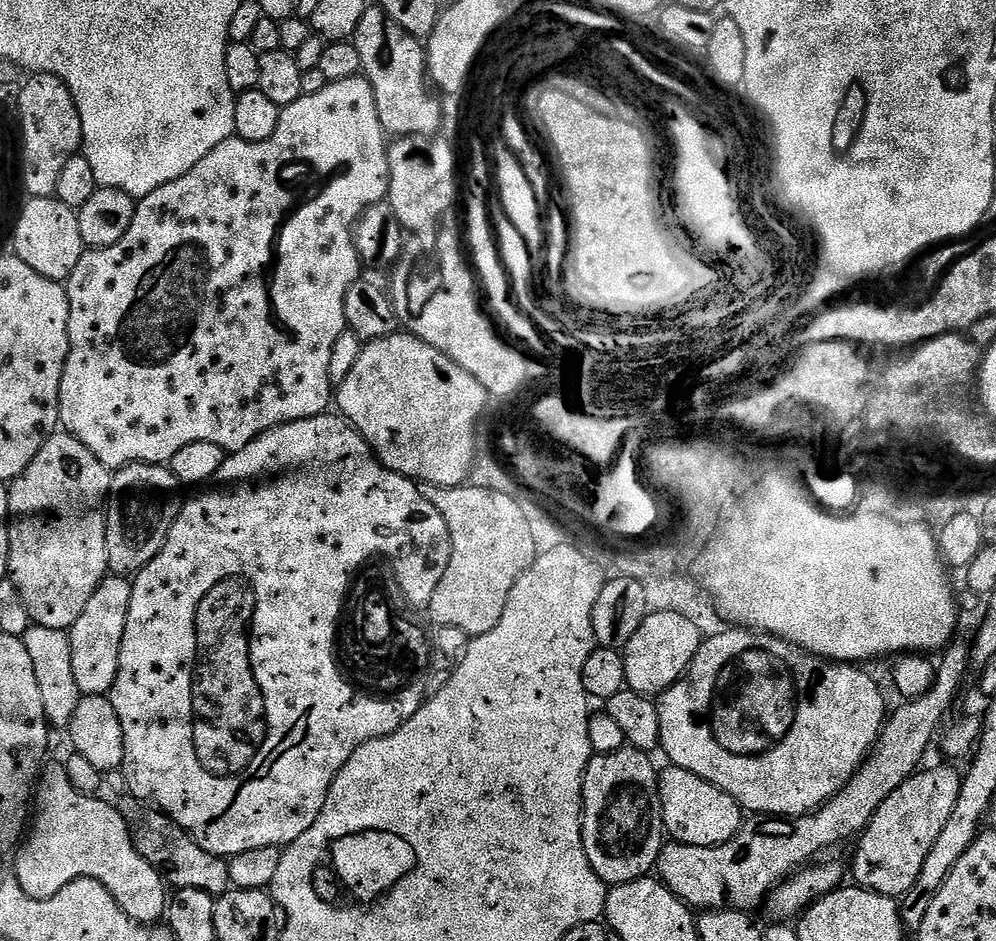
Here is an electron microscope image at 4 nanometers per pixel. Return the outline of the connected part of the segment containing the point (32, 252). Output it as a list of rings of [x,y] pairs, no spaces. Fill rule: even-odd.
[[[55,198],[31,203],[31,207],[24,214],[24,220],[21,220],[19,248],[24,259],[28,260],[38,274],[42,274],[42,278],[67,281],[86,251],[82,242],[82,230],[78,230],[77,209],[66,206]]]

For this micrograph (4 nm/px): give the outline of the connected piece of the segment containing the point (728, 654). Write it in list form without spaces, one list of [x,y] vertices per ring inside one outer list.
[[[751,628],[727,629],[729,632],[720,632],[703,641],[694,654],[690,666],[684,671],[680,681],[660,693],[656,700],[658,722],[660,723],[660,748],[668,755],[667,763],[673,768],[690,770],[690,774],[698,774],[706,782],[718,786],[730,798],[740,803],[741,809],[748,814],[759,814],[764,818],[795,818],[806,816],[821,808],[828,800],[832,800],[854,778],[854,774],[864,765],[880,731],[884,728],[886,708],[884,712],[884,696],[880,688],[863,672],[863,667],[852,662],[833,662],[822,660],[819,656],[811,656],[801,648],[795,648],[790,642],[772,636],[768,632],[754,632]]]

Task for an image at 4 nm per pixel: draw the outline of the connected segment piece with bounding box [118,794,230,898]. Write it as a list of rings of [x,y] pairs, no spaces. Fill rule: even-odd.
[[[128,794],[123,797],[124,800],[118,804],[119,812],[126,822],[126,826],[130,830],[130,838],[134,842],[134,850],[138,850],[138,854],[142,854],[142,858],[146,858],[146,862],[150,862],[150,866],[154,866],[164,877],[165,881],[173,889],[177,888],[193,888],[194,890],[206,890],[210,895],[217,898],[224,895],[230,888],[230,874],[228,873],[228,860],[222,856],[215,856],[206,850],[202,850],[202,846],[198,846],[198,842],[194,842],[194,838],[183,832],[181,828],[175,824],[169,816],[164,815],[159,808],[149,806],[143,800],[137,800],[135,796]]]

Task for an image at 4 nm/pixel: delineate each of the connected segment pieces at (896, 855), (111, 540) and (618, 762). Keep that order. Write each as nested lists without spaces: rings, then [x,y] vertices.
[[[928,768],[917,770],[911,778],[902,782],[874,814],[867,828],[860,833],[860,849],[852,856],[850,876],[862,888],[869,888],[883,896],[903,898],[918,879],[918,870],[926,863],[926,854],[938,842],[950,814],[954,811],[954,802],[958,802],[961,773],[952,768]]]
[[[130,464],[113,475],[106,501],[106,550],[109,573],[131,577],[162,550],[166,534],[182,503],[174,474],[159,464]]]
[[[631,746],[620,748],[614,754],[602,754],[601,756],[593,755],[592,761],[586,766],[584,771],[584,785],[582,786],[582,798],[584,799],[584,816],[580,819],[582,826],[582,838],[584,839],[584,849],[586,858],[590,858],[590,866],[594,866],[594,874],[602,878],[605,884],[615,886],[643,880],[655,869],[660,851],[666,843],[666,833],[664,831],[664,819],[662,818],[662,806],[660,805],[660,782],[658,779],[658,768],[652,765],[653,757],[647,752],[641,752],[640,749]]]

